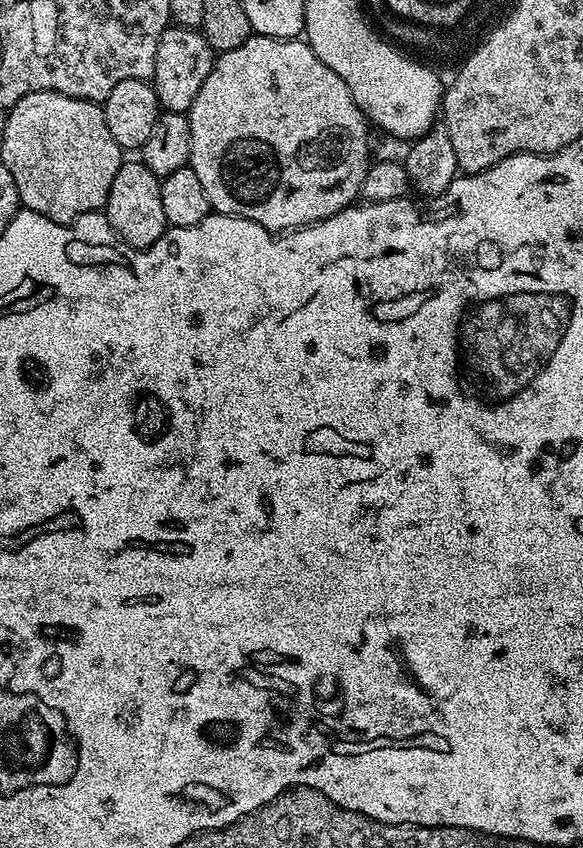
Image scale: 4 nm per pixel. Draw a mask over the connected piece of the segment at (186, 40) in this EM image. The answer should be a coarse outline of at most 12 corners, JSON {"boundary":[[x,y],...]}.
{"boundary":[[168,27],[150,81],[161,109],[187,113],[214,53],[203,31]]}

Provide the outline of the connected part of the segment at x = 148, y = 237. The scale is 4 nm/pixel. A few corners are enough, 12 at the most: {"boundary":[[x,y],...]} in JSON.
{"boundary":[[140,158],[114,174],[102,212],[132,248],[170,227],[160,181]]}

